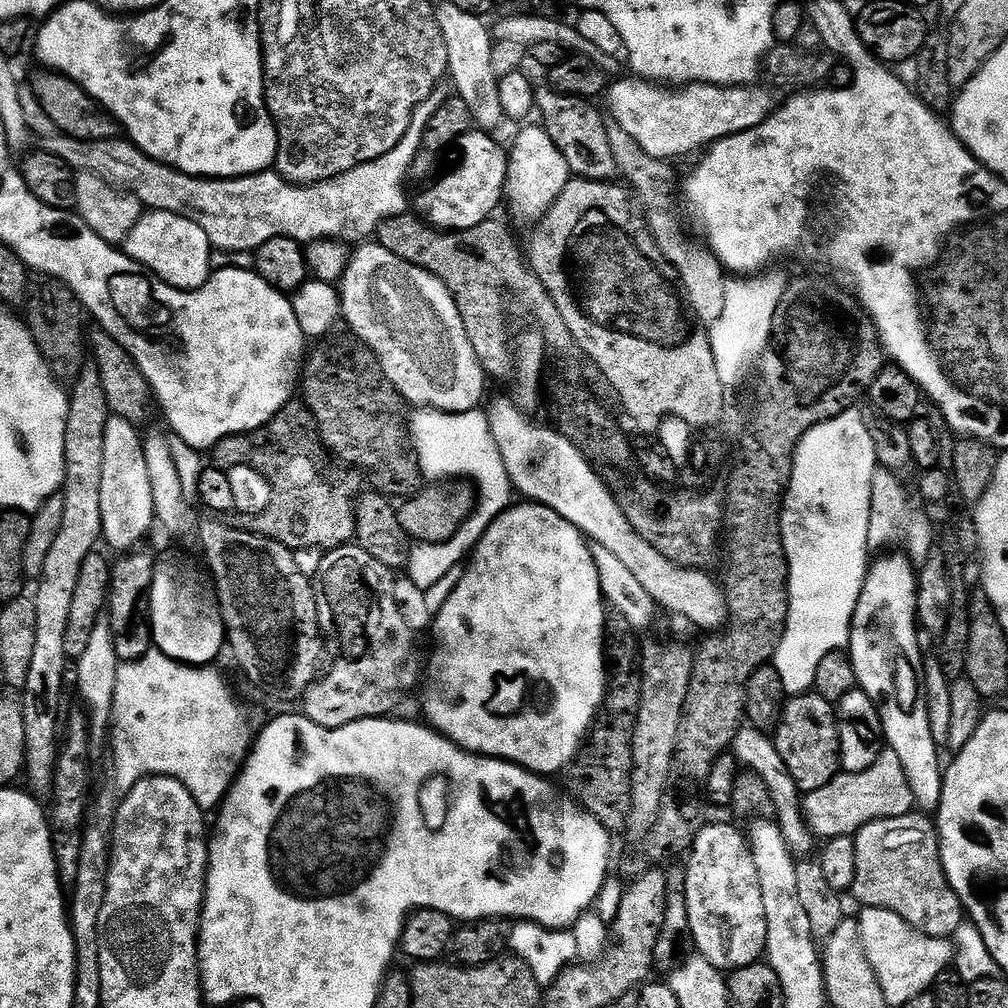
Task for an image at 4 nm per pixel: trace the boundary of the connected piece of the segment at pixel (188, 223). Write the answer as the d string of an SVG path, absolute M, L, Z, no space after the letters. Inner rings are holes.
M148 210L141 215L140 221L126 233L123 251L130 258L143 264L149 272L161 276L167 284L176 288L201 288L207 280L212 279L214 265L212 265L212 252L214 245L207 228L199 219L188 214Z

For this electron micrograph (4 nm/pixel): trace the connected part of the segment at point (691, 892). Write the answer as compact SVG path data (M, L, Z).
M727 822L707 824L696 836L690 855L682 899L688 908L688 932L696 939L695 949L721 970L735 970L757 963L765 955L768 946L768 927L758 866L752 857L752 845L747 835Z

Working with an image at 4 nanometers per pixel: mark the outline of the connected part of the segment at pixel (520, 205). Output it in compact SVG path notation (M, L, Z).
M543 127L524 128L516 136L516 145L510 148L507 199L512 199L512 204L522 219L543 221L572 175L573 170L568 165L564 150L552 139L552 135Z

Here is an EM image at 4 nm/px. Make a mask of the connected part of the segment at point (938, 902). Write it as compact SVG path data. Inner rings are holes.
M916 815L872 820L855 833L856 869L850 896L857 900L857 905L865 908L885 908L898 914L913 928L925 932L928 936L952 938L959 930L960 923L966 920L964 904L944 873L940 857L940 834L936 830L933 817Z

